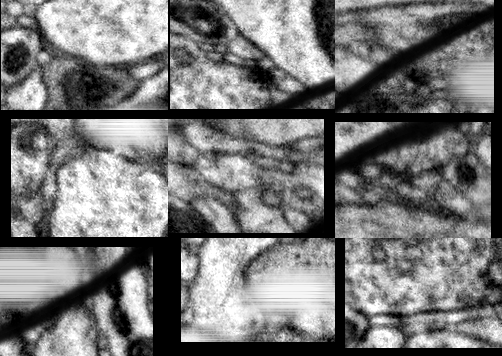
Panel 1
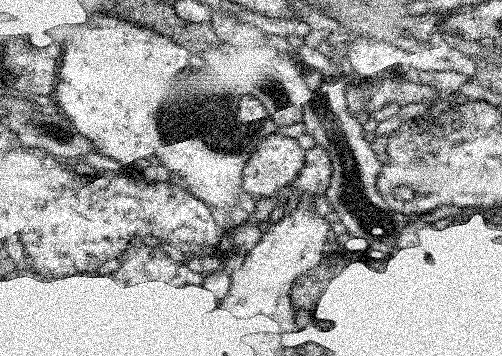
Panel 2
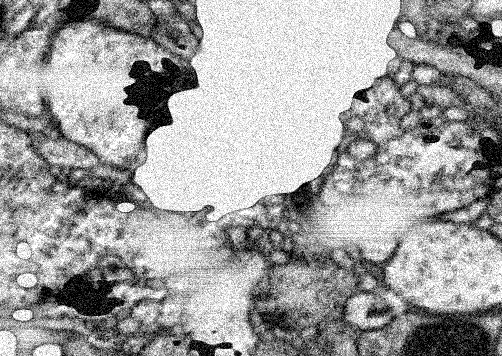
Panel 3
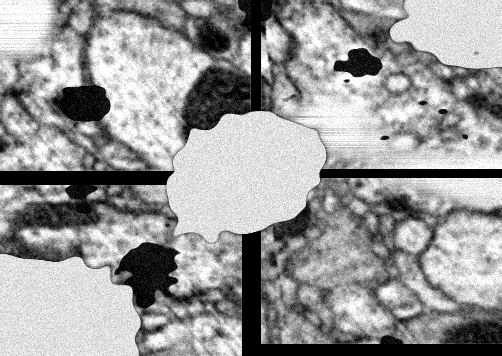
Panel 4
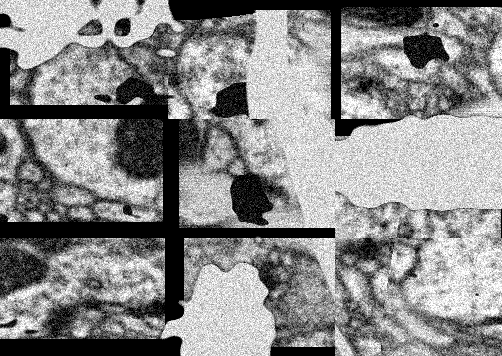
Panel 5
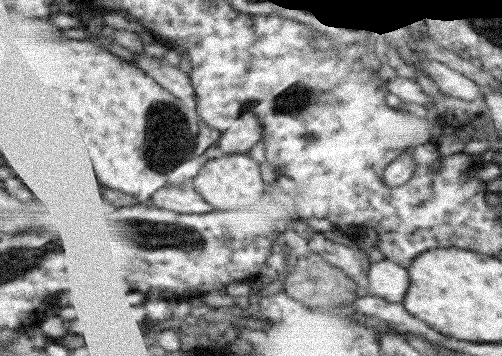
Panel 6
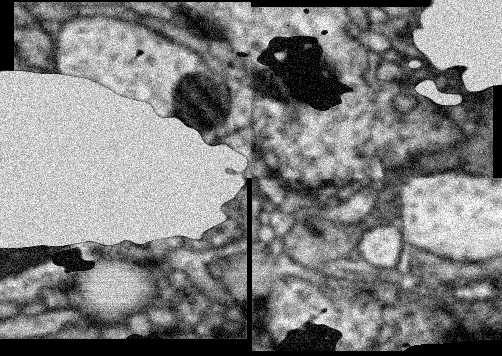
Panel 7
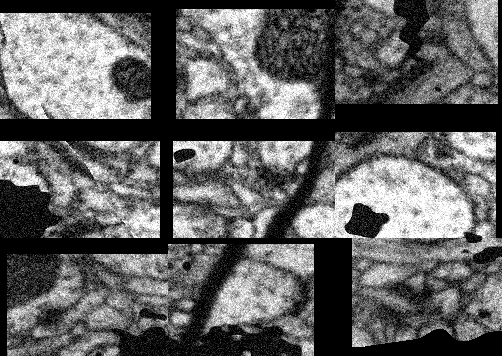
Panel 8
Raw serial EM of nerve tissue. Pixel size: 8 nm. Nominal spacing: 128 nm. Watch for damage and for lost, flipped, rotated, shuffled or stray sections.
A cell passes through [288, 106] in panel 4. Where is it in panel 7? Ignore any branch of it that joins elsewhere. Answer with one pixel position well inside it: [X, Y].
[248, 108]

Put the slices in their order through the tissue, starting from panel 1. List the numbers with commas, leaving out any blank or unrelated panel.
1, 2, 3, 4, 5, 6, 7, 8

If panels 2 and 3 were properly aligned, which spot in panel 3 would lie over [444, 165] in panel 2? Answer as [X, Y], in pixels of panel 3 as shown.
[398, 171]

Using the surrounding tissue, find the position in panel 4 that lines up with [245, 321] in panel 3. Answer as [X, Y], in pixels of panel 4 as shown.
[271, 325]

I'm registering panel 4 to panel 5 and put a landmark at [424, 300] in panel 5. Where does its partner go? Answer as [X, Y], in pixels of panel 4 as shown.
[444, 277]

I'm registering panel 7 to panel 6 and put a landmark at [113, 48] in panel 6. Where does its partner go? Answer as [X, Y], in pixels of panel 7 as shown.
[142, 22]

